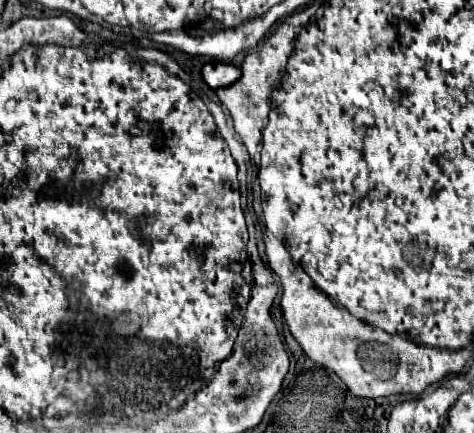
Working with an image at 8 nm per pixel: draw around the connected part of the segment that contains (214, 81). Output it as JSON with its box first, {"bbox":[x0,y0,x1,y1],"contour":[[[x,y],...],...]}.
{"bbox":[202,63,240,89],"contour":[[[208,63],[202,67],[202,77],[210,89],[220,89],[240,79],[240,69],[226,63]]]}

